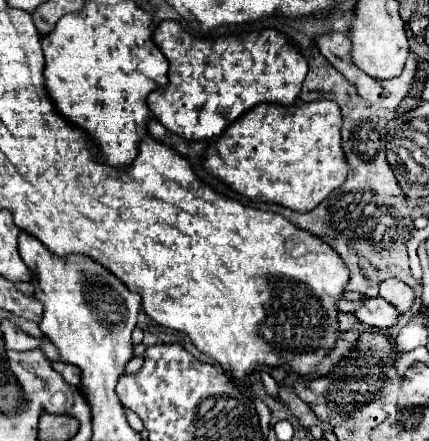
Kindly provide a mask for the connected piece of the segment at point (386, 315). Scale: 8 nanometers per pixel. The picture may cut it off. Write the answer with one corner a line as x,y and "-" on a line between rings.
380,296
368,298
360,310
354,312
360,322
374,326
378,330
390,330
390,326
398,324
398,310
382,300

